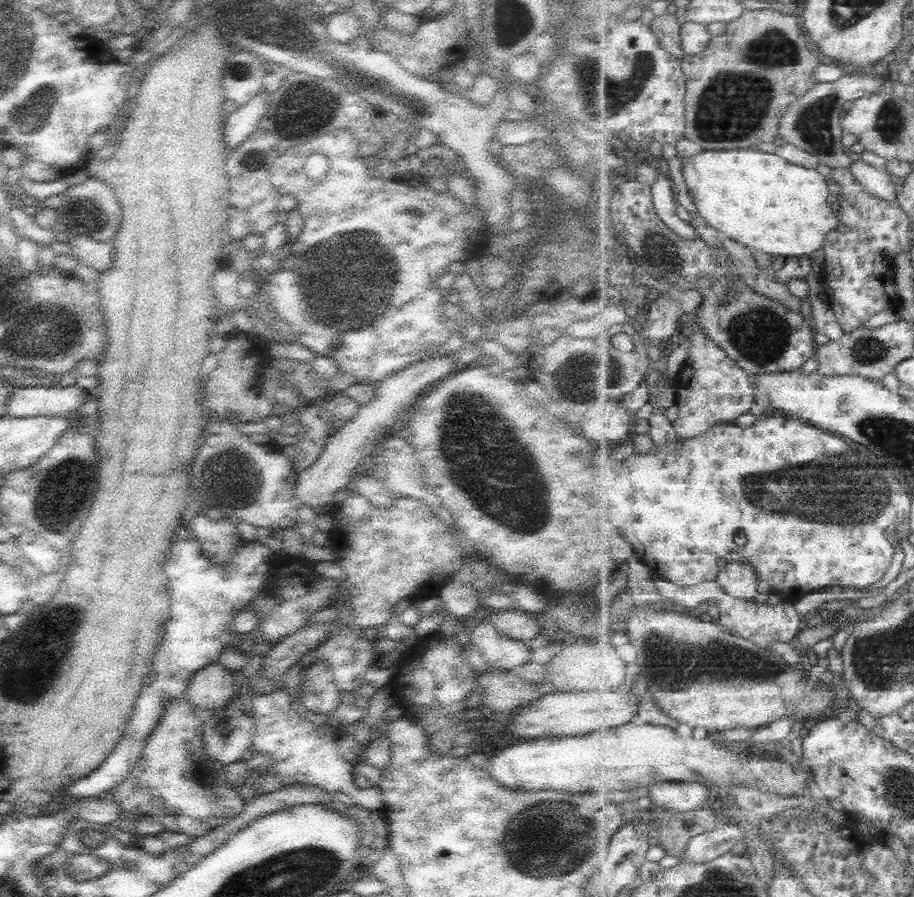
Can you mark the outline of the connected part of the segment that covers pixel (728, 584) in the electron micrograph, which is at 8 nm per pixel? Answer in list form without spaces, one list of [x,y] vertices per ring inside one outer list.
[[[741,561],[727,564],[720,569],[717,581],[732,596],[753,600],[758,592],[758,572],[750,564]]]

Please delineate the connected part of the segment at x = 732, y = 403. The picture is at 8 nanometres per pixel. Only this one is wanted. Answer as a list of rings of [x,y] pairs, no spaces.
[[[698,329],[690,335],[690,356],[679,375],[676,386],[679,418],[674,427],[679,438],[689,439],[702,436],[712,427],[734,423],[740,416],[750,414],[756,406],[758,389],[750,384],[749,372],[745,371],[724,348]]]

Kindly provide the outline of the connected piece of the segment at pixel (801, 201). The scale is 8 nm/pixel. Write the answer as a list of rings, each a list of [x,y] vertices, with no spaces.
[[[757,148],[704,151],[684,163],[683,174],[695,198],[699,213],[722,234],[740,241],[754,251],[772,256],[804,257],[825,248],[828,235],[840,226],[838,200],[830,190],[828,177],[815,168],[792,164],[778,156]]]

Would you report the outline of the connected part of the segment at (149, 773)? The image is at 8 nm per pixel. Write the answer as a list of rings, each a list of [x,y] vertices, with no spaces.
[[[169,700],[163,719],[155,726],[142,755],[124,782],[106,793],[124,816],[188,816],[202,820],[211,829],[228,823],[246,808],[240,788],[228,781],[227,767],[207,760],[206,744],[196,708],[189,700]]]

